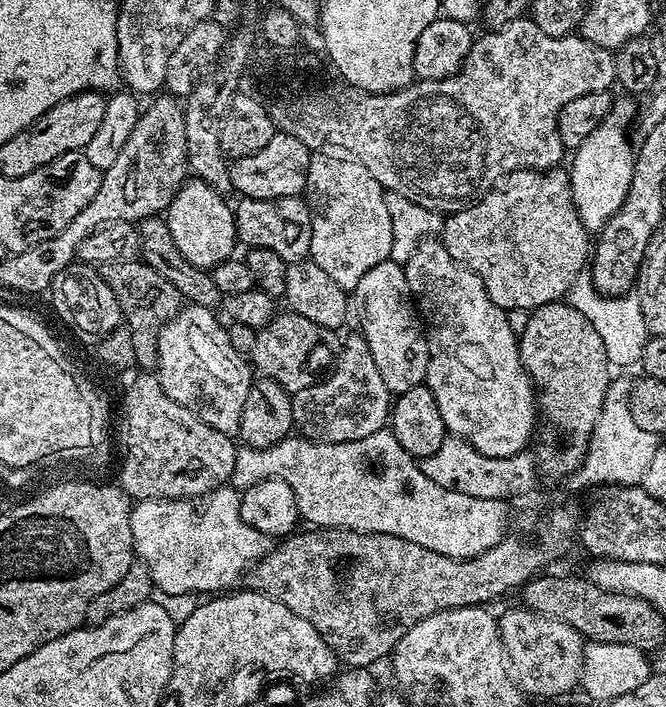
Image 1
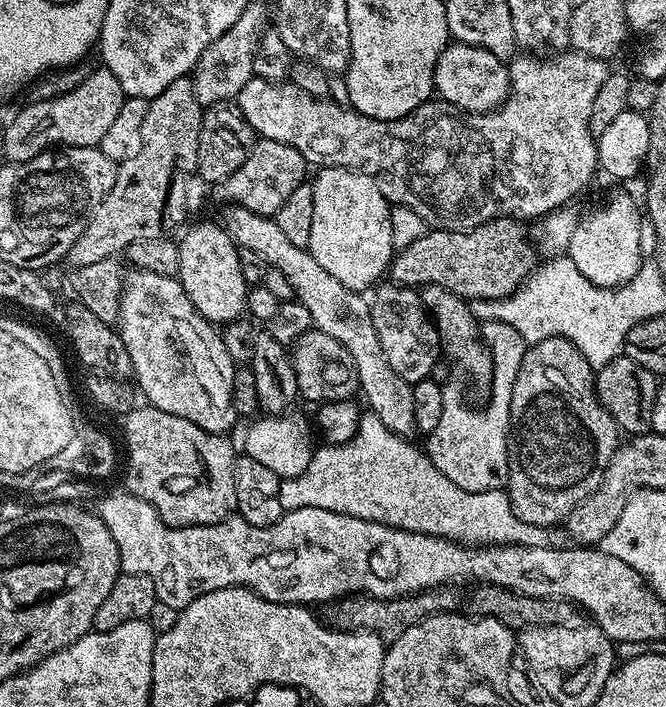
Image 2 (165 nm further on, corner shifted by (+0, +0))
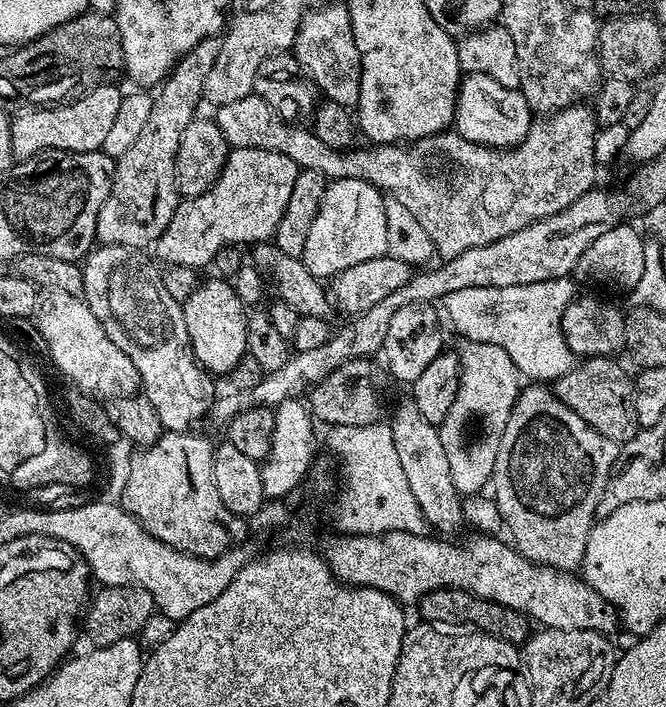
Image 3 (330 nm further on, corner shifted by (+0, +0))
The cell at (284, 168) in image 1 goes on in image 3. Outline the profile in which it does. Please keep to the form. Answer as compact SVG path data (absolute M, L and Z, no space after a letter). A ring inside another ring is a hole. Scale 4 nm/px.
M232 148L220 177L202 195L181 199L176 205L170 226L155 242L155 259L165 260L168 266L181 264L203 270L215 261L218 250L271 241L282 214L286 214L286 202L290 202L294 178L298 178L300 169L281 152Z

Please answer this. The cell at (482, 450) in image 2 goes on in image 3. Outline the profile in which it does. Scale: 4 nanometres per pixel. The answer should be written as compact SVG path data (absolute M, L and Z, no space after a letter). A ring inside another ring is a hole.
M464 340L460 344L456 352L460 357L461 367L458 393L448 415L438 427L456 491L459 495L469 496L481 493L489 485L493 466L496 464L496 454L491 443L488 445L468 442L465 434L468 422L473 415L481 415L484 418L508 415L520 394L522 377L511 361L510 354L502 347L473 340Z

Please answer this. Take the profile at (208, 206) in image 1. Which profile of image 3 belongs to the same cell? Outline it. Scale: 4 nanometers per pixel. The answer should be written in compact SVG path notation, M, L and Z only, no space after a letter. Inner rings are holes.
M224 278L216 280L206 279L190 294L182 304L186 318L186 330L192 343L192 352L196 360L205 366L211 373L228 374L238 366L245 353L248 352L246 330L248 329L249 313L232 289L231 283Z

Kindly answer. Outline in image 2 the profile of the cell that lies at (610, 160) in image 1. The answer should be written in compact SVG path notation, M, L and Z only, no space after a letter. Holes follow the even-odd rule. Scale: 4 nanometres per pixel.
M620 192L614 195L604 208L590 211L579 219L571 232L567 255L578 267L578 272L591 284L600 288L620 287L632 280L644 261L641 246L641 222L643 220L635 202Z

